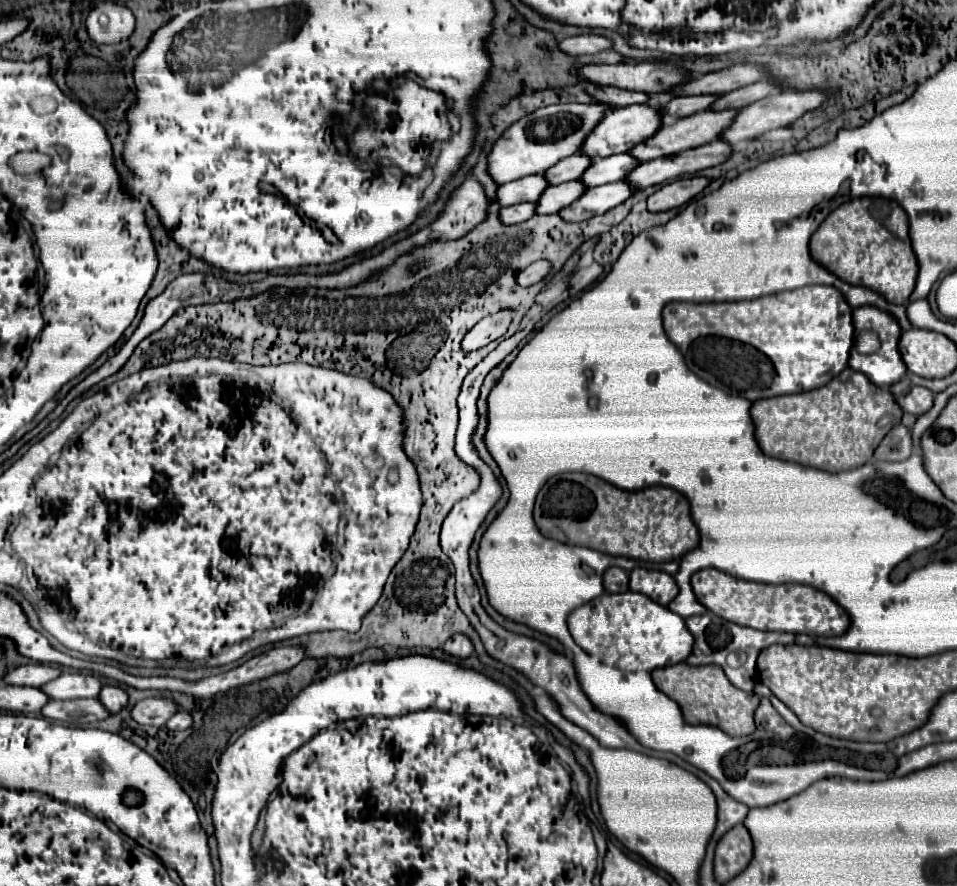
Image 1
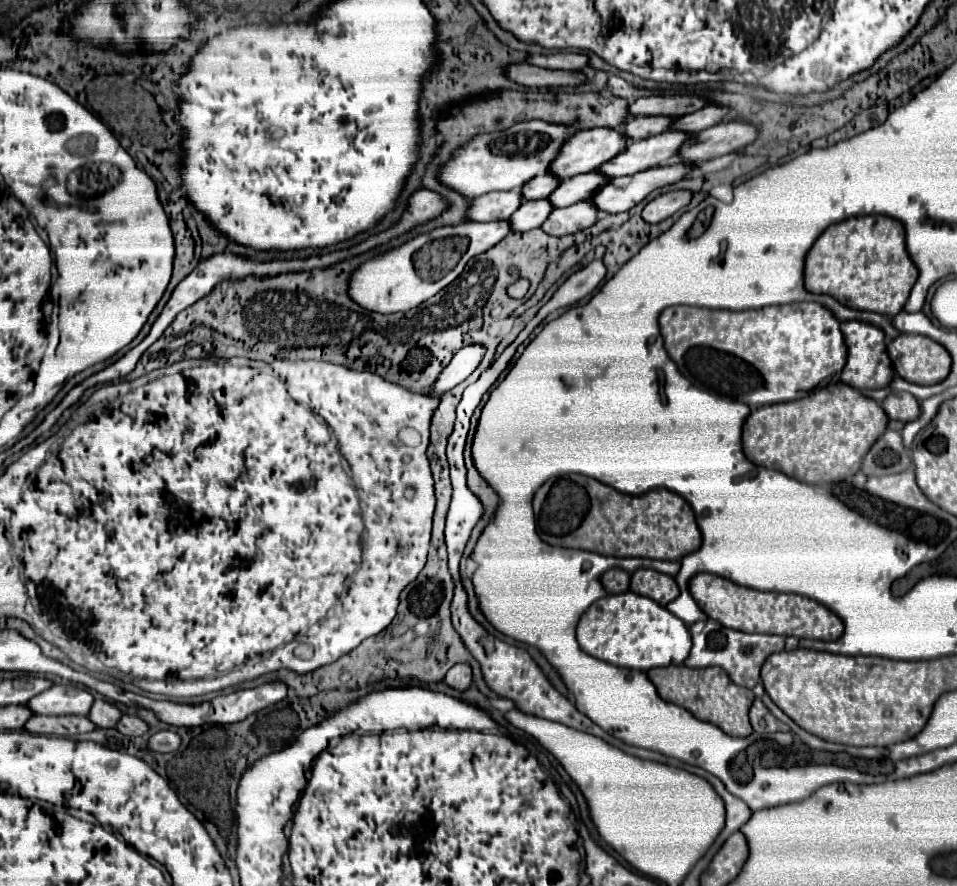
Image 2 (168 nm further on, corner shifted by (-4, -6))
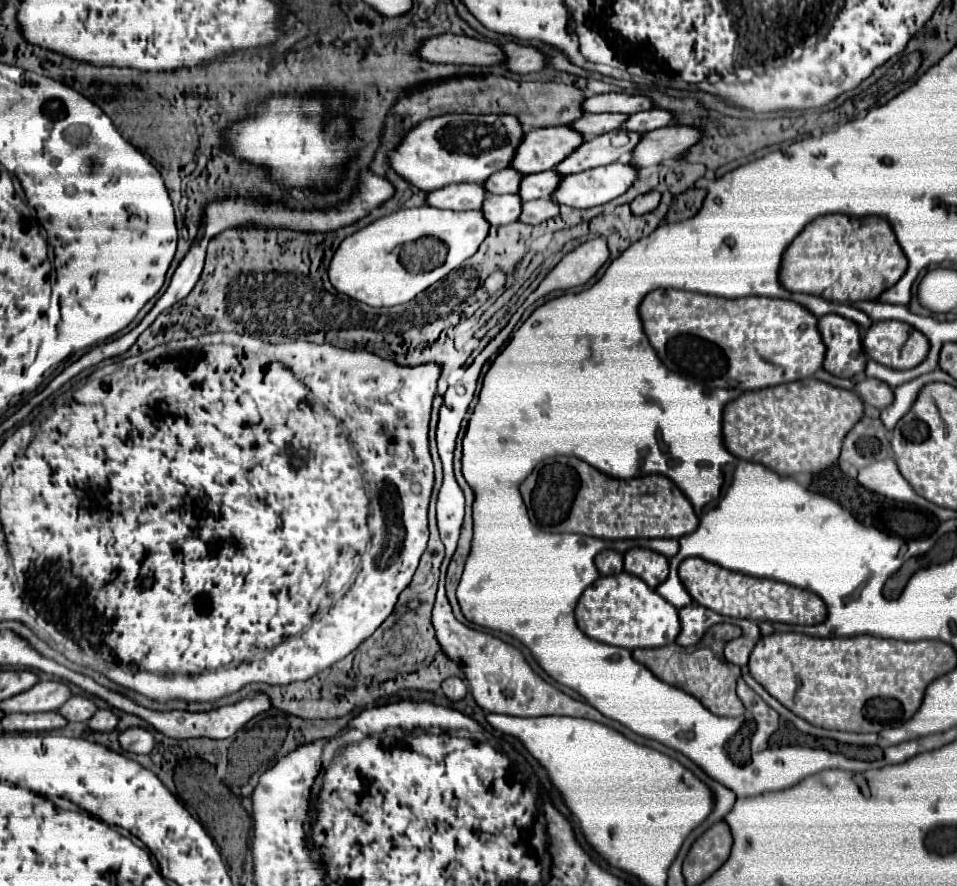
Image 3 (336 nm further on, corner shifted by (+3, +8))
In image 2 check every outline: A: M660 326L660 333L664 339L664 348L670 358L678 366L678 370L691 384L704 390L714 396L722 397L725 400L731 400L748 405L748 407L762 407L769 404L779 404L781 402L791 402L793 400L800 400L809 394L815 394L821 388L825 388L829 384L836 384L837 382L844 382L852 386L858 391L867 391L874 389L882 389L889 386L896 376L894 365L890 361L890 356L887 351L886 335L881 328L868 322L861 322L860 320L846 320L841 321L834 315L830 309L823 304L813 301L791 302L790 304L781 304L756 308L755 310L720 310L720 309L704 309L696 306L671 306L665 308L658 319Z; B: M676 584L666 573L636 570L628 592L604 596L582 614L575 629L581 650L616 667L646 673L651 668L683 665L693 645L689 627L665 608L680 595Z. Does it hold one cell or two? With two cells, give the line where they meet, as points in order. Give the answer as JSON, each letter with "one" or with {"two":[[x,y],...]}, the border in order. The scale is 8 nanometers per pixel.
{"A":{"two":[[841,321],[841,333],[847,347],[845,364],[840,374],[841,381]]},"B":{"two":[[629,591],[648,596],[664,607]]}}

